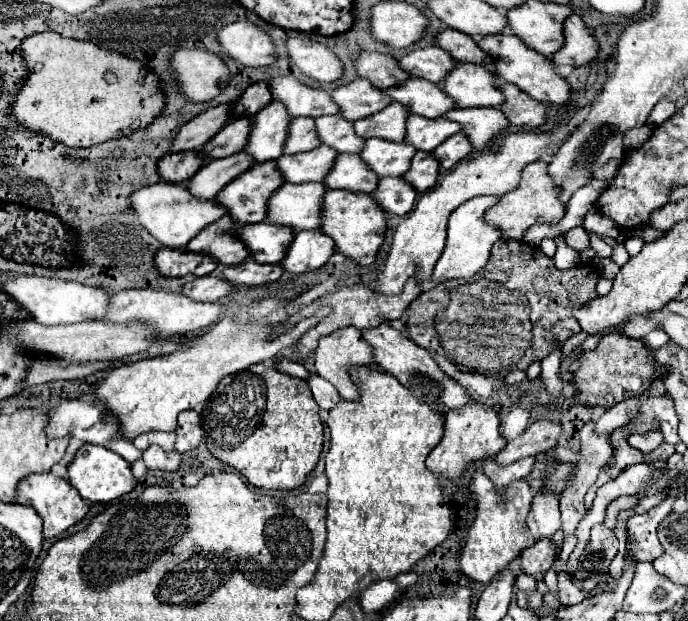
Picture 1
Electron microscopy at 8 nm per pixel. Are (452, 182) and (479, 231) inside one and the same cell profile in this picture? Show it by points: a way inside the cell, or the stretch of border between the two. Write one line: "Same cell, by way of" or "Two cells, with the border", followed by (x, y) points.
Two cells, with the border (436, 264), (445, 248), (447, 223), (452, 212), (460, 204), (478, 196), (494, 195), (500, 197)

